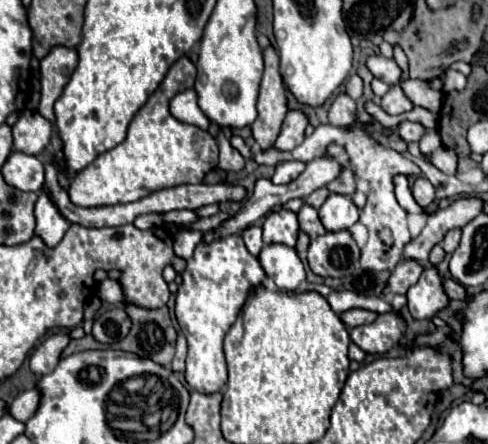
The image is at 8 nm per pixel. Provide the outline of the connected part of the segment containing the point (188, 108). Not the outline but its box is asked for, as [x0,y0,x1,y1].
[170,89,210,129]

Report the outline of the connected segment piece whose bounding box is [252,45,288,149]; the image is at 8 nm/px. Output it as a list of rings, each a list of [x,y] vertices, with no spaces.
[[[270,45],[264,49],[264,77],[258,95],[258,119],[252,123],[252,135],[262,149],[272,147],[286,113],[286,87],[278,71],[278,53]]]

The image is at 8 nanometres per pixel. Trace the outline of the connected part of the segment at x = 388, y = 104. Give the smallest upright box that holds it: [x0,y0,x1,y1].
[380,85,412,115]

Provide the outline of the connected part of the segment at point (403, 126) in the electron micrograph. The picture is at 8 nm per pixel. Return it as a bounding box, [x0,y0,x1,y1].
[398,121,424,143]

